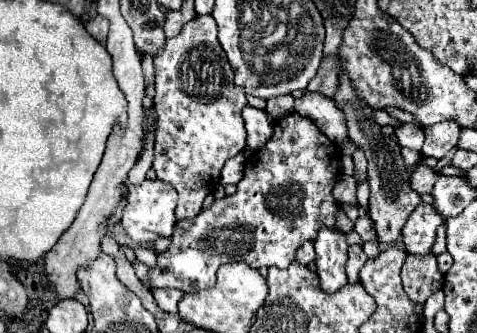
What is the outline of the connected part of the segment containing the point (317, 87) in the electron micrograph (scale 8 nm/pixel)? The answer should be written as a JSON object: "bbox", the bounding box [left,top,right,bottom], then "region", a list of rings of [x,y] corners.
{"bbox":[307,55,339,99],"region":[[[331,55],[331,57],[321,61],[321,65],[317,69],[317,75],[309,81],[307,89],[317,91],[317,93],[333,99],[339,83],[337,75],[339,75],[339,71],[337,71],[337,57]]]}

